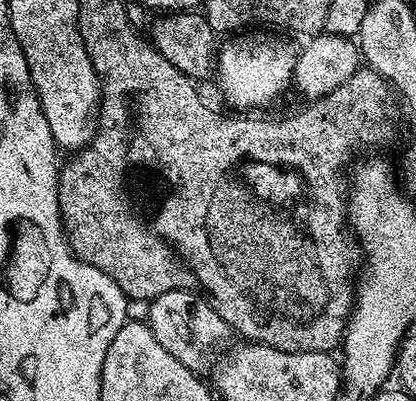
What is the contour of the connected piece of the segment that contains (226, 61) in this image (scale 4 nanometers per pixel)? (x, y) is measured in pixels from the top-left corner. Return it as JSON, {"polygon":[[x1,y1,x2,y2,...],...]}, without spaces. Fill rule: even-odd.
{"polygon":[[243,31,231,35,217,49,217,74,223,97,239,111,259,111,262,105,271,105,293,85,295,57,291,45,271,31]]}

